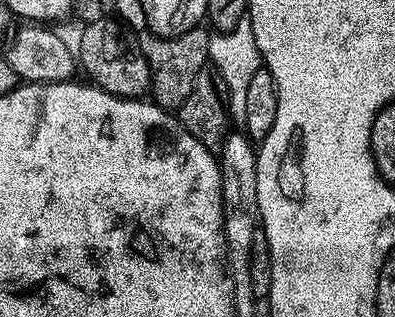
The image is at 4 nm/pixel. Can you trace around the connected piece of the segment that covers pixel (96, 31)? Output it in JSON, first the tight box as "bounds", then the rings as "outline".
{"bounds":[78,17,152,99],"outline":[[[100,17],[97,21],[92,21],[88,26],[85,27],[84,30],[80,33],[80,49],[78,45],[78,65],[81,70],[84,69],[88,72],[87,80],[91,82],[91,84],[95,85],[97,89],[105,89],[108,93],[113,93],[115,97],[122,97],[125,99],[140,99],[145,96],[149,92],[150,86],[152,84],[152,72],[150,71],[150,67],[148,66],[148,60],[144,58],[143,53],[140,52],[139,48],[135,44],[132,45],[128,42],[128,37],[124,34],[125,26],[121,24],[119,20],[111,19],[112,21],[107,21],[106,18]]]}

